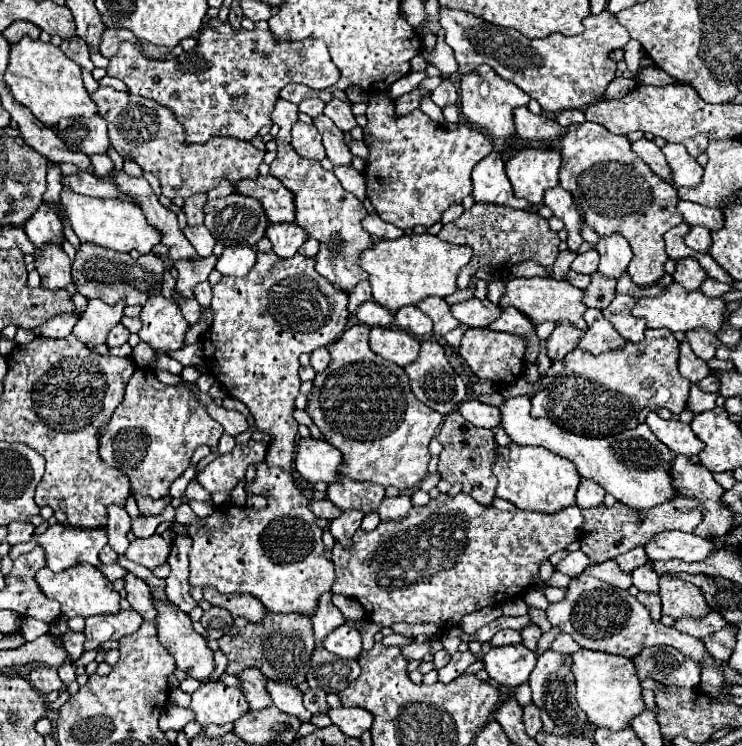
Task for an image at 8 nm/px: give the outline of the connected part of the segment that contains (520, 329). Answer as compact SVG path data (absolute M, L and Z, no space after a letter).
M514 307L502 309L500 319L496 319L496 323L492 323L490 329L506 331L506 333L512 333L516 337L522 337L526 341L526 361L534 362L537 360L538 335L536 335L536 325L522 311L514 309Z

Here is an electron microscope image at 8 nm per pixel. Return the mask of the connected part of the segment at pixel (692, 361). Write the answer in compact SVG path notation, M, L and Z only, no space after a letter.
M688 343L680 345L680 359L678 359L678 369L680 373L690 379L692 383L698 383L700 379L704 379L710 373L710 367L706 365L704 359L696 357L696 353L690 349Z

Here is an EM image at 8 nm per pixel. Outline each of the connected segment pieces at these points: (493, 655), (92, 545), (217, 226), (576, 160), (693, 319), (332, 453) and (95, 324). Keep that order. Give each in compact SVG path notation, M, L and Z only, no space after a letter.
M508 645L508 647L492 647L484 655L488 675L506 687L518 687L528 683L528 675L536 667L536 653L528 647Z
M54 523L42 535L36 537L38 545L44 547L48 569L66 571L80 563L100 567L100 551L108 543L108 531L72 527L68 523Z
M232 193L222 199L208 199L204 205L204 215L206 215L204 225L210 229L212 237L226 247L228 245L230 247L238 247L238 245L254 247L266 235L266 229L270 227L270 221L260 201L254 197L242 195L242 193Z
M580 123L580 125L570 125L568 135L562 139L562 167L560 167L560 185L572 193L576 205L582 211L584 223L594 229L600 237L602 235L612 235L620 233L622 237L628 239L632 247L632 261L626 269L626 273L632 277L634 283L638 285L656 285L666 271L664 263L668 261L668 253L664 247L664 233L672 227L676 227L682 221L682 215L676 209L678 191L662 181L652 169L632 151L632 143L624 135L614 135L600 123Z
M680 283L668 285L666 293L654 299L638 299L636 307L632 311L636 317L644 317L648 321L650 329L670 329L672 333L676 331L692 331L692 329L706 329L710 333L720 333L724 323L726 323L726 301L724 299L712 299L702 295L702 291L692 291L688 293Z
M300 439L296 449L296 471L308 483L338 483L344 455L324 439Z
M100 299L88 301L86 311L80 315L74 335L84 343L84 345L102 345L106 343L106 337L114 325L120 323L124 315L124 303L116 305L104 305Z

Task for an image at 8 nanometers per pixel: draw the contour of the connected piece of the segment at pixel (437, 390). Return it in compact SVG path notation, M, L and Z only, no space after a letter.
M422 341L422 351L420 351L416 363L410 363L404 371L406 371L408 379L410 379L410 387L412 387L414 395L422 403L426 403L430 409L436 409L442 415L448 415L448 413L456 411L458 405L466 399L468 389L466 389L464 381L462 381L462 377L446 361L442 345L436 343L436 341Z

